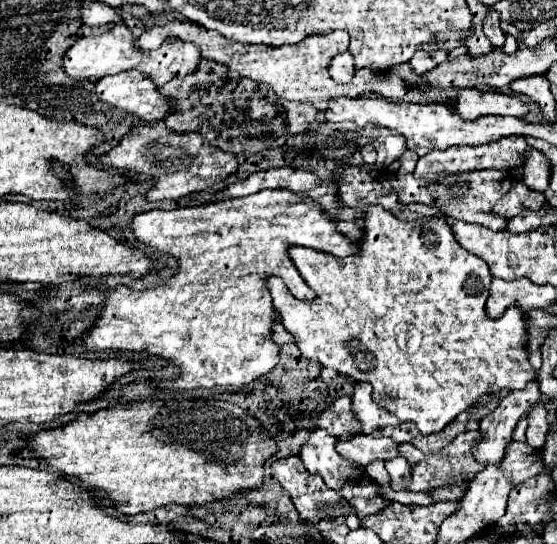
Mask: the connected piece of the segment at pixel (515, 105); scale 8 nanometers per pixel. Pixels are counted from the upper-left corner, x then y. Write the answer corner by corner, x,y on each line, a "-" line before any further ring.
465,88
459,92
455,112
465,120
477,120
481,116
515,116
529,114
529,104
517,94
501,94
477,88

